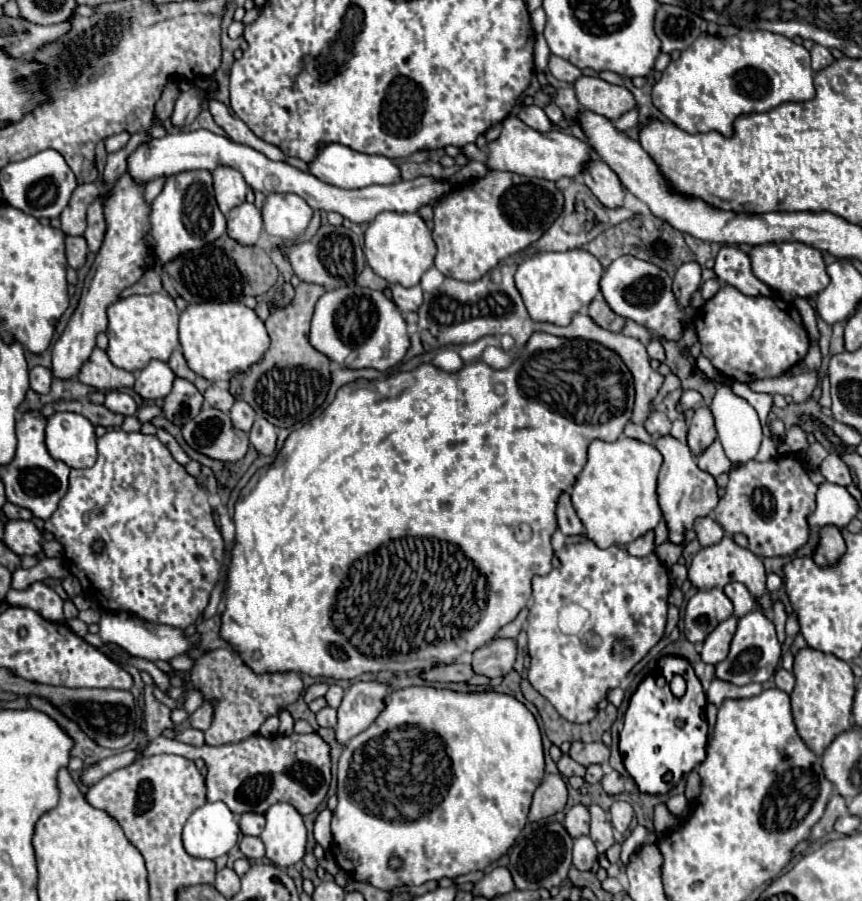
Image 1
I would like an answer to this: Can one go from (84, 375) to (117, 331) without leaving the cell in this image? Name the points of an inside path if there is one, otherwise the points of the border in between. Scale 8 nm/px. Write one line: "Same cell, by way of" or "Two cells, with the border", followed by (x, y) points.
Two cells, with the border (105, 351), (108, 354), (108, 359), (116, 367), (136, 374)

